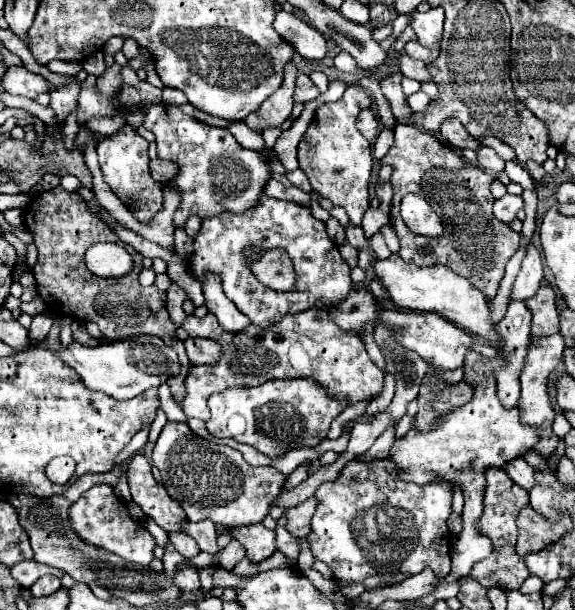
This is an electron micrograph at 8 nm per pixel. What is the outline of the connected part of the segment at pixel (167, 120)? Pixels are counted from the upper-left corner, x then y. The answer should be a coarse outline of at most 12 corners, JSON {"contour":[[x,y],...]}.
{"contour":[[160,102],[158,156],[180,166],[174,224],[256,206],[268,160]]}

